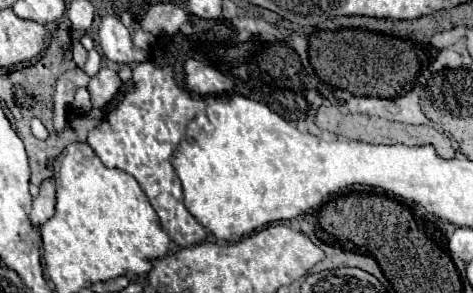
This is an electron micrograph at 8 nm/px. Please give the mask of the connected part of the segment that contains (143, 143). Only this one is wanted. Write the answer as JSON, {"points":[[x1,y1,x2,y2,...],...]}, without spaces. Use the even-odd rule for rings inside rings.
{"points":[[147,62,133,68,133,84,133,90,125,94,123,102,101,122,101,126,89,132,87,144,107,168,125,170,139,182,153,210,157,212,161,226,177,246,199,244,205,240,207,232,183,206,181,182,169,160,185,132,187,122,197,113,204,113,204,120,207,120,207,96,187,92,185,88,177,86,169,68,155,68]]}

